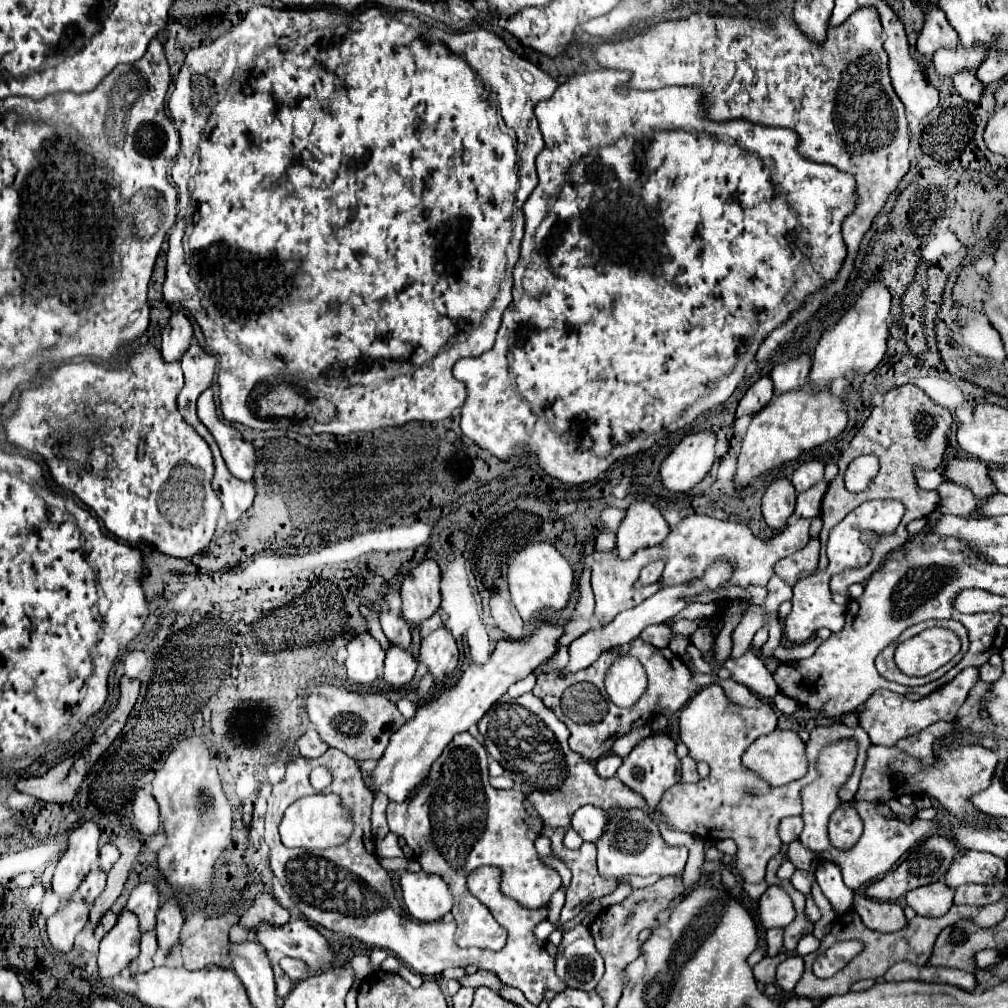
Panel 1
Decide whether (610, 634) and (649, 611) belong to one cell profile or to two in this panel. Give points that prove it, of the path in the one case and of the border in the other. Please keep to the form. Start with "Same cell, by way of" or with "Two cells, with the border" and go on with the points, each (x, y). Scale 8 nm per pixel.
Same cell, by way of (628, 626)

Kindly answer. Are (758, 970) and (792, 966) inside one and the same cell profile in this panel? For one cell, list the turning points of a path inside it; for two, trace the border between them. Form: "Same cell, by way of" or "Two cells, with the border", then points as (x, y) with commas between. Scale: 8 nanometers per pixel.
Two cells, with the border (775, 983), (777, 967), (783, 961), (785, 961), (785, 959), (787, 959), (789, 955)

